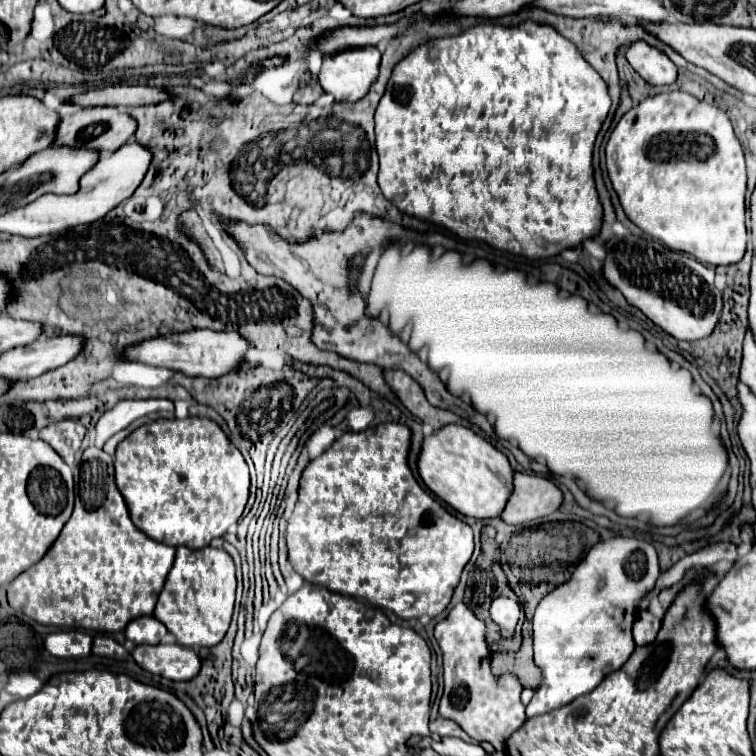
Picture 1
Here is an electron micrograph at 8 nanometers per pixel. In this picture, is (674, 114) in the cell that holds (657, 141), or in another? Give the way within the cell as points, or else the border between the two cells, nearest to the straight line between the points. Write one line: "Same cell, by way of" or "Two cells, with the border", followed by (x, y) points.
Same cell, by way of (666, 136)

